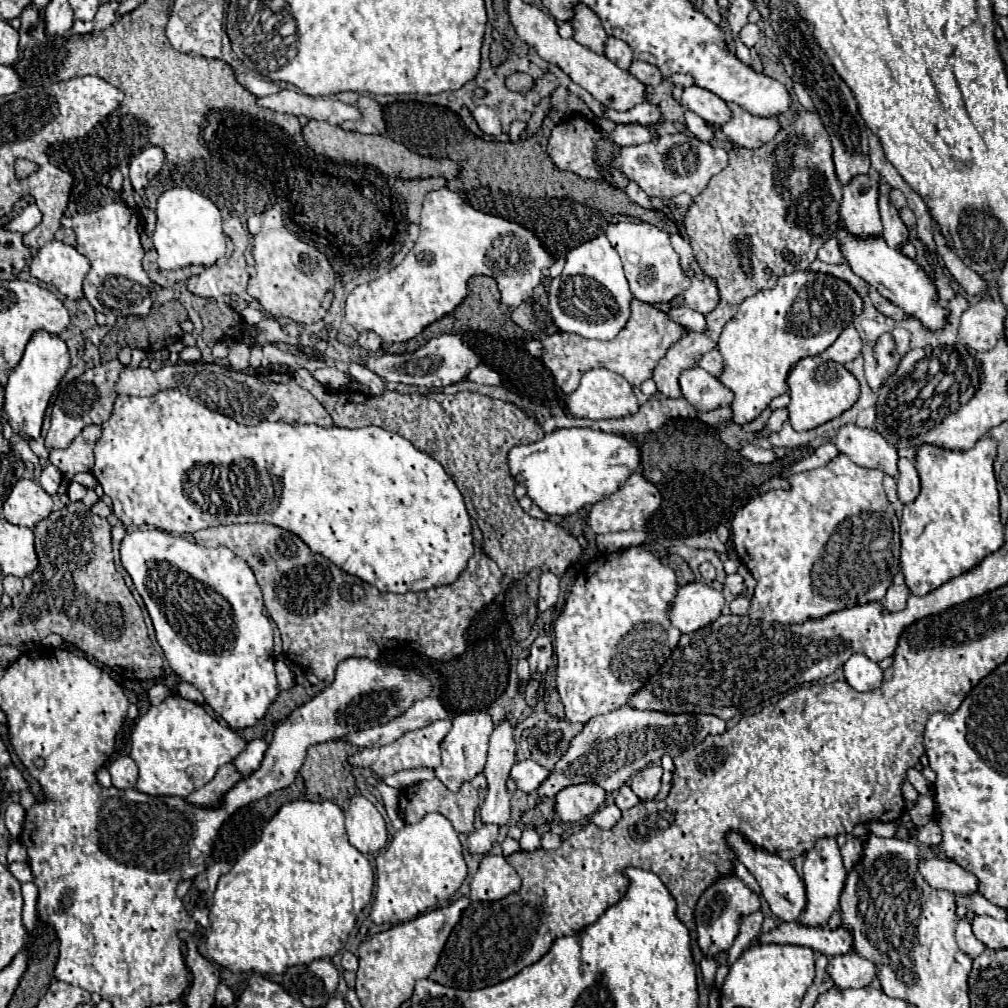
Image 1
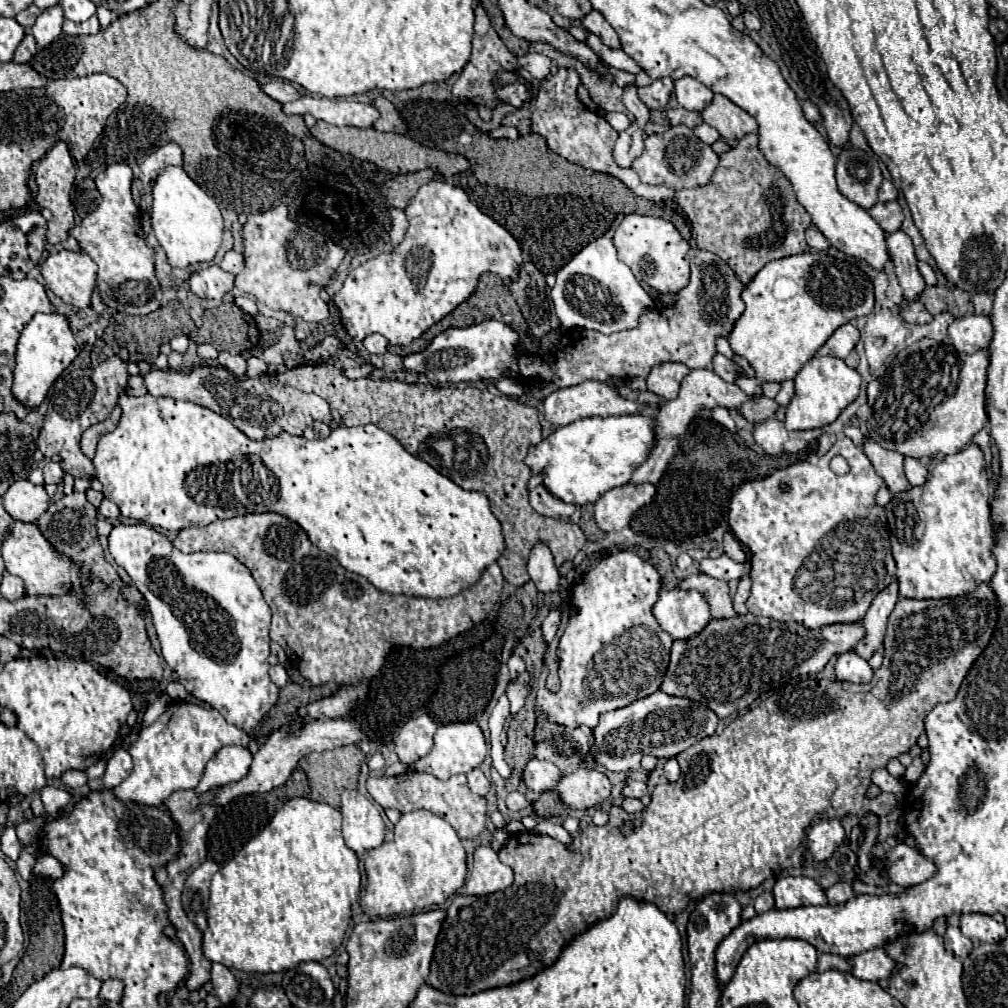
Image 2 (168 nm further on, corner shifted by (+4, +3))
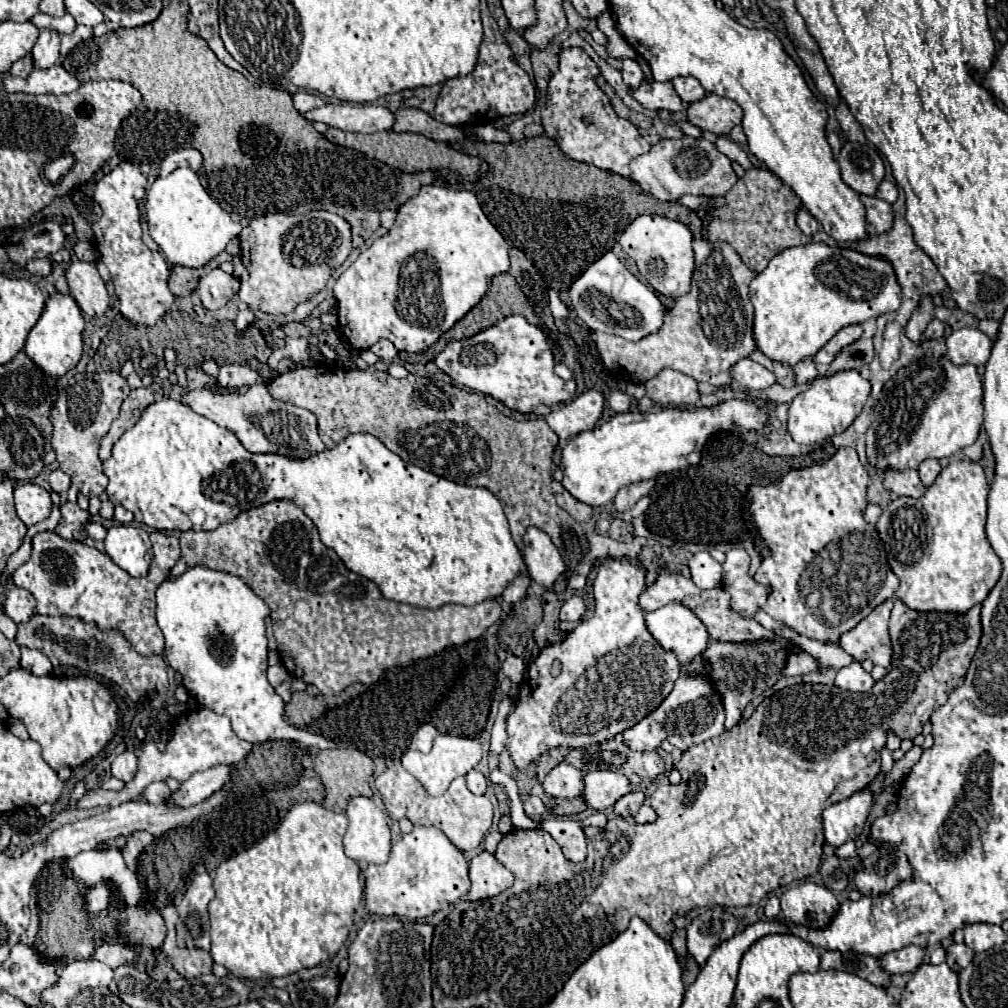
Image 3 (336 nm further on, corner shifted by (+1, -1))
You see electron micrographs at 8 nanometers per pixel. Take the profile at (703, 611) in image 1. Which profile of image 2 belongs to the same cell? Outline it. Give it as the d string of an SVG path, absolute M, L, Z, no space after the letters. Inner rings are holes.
M662 591L652 613L662 631L680 641L698 635L710 621L710 607L698 591Z

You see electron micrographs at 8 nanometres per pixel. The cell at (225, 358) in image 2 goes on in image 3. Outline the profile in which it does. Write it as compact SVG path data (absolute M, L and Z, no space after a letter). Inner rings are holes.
M229 363L229 365L223 365L223 367L219 369L217 381L219 381L219 385L225 387L225 389L237 389L237 387L243 387L243 385L261 383L263 379L259 377L257 371L249 369L247 365Z

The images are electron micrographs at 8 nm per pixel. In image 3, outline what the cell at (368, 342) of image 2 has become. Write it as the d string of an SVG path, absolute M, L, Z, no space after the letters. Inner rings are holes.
M379 339L379 341L371 347L371 351L373 351L377 357L385 359L385 361L391 361L391 359L397 357L397 349L395 349L393 343L387 341L387 339Z

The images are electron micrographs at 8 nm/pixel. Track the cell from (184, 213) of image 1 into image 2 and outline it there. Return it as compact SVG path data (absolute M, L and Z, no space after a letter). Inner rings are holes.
M168 165L162 169L152 187L152 229L166 251L172 267L188 267L198 261L212 261L224 233L224 219L214 199L210 199L184 171L184 167Z

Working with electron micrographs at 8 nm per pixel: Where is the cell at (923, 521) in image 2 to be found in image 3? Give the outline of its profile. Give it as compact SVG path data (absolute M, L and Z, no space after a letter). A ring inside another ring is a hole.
M955 461L939 473L937 481L925 491L923 497L899 497L883 509L875 527L889 555L889 565L901 581L895 597L901 599L907 607L915 611L965 613L969 607L981 603L995 587L1001 577L1001 559L985 535L987 493L989 483L983 467L977 461Z

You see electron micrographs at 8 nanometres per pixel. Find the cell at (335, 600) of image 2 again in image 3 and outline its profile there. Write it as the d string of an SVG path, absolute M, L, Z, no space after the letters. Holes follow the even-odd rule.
M285 501L243 511L235 521L223 523L213 531L185 531L179 537L179 543L181 559L171 569L171 575L181 575L185 567L201 563L245 579L245 583L271 607L273 631L283 665L297 679L315 685L325 697L341 693L353 683L373 685L391 667L405 667L413 661L431 657L445 647L479 639L501 617L501 603L497 599L487 599L473 607L447 603L435 611L385 599L373 581L349 571L337 553L321 543L313 521L305 517L299 507Z

